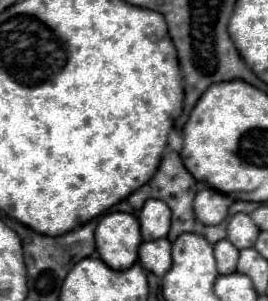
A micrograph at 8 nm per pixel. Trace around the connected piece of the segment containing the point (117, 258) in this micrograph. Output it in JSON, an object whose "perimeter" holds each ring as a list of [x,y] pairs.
{"perimeter":[[[109,212],[95,230],[95,244],[101,260],[113,270],[131,268],[139,254],[141,230],[139,220],[127,212]]]}

